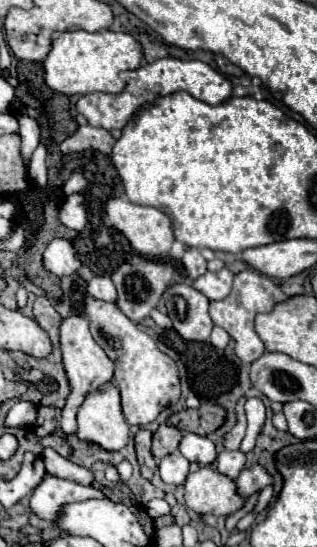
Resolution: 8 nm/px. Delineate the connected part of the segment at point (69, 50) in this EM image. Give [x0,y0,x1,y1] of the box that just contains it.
[43,29,143,95]

